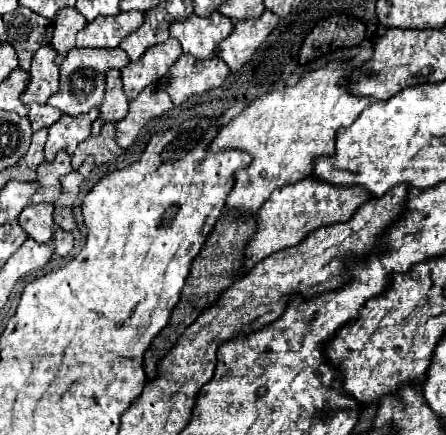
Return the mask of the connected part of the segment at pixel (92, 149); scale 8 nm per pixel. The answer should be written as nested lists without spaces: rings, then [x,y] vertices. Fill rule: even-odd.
[[[104,124],[98,136],[90,136],[80,144],[80,148],[72,156],[72,166],[74,170],[78,170],[88,156],[94,156],[96,164],[106,164],[122,154],[124,150],[116,144],[116,124]]]

